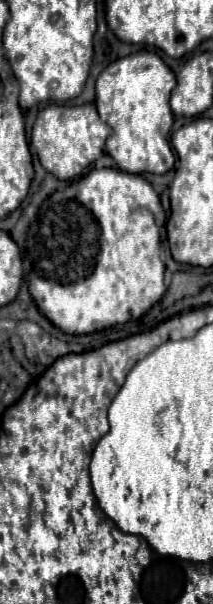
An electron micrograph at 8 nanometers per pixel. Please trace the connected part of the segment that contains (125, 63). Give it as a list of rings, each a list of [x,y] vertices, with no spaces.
[[[139,51],[139,53],[127,55],[123,59],[117,59],[111,65],[107,65],[101,71],[101,75],[97,77],[95,107],[97,107],[99,117],[111,127],[111,137],[107,137],[105,153],[115,159],[115,163],[121,171],[161,175],[173,167],[175,155],[173,155],[171,145],[169,145],[169,131],[173,125],[173,113],[169,107],[169,97],[171,97],[173,87],[175,87],[173,71],[153,51]]]

